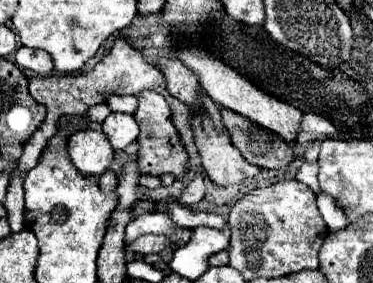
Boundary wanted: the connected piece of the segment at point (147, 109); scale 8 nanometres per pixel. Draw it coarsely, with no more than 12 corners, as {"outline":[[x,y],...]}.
{"outline":[[156,91],[138,95],[142,175],[188,173],[188,153]]}

